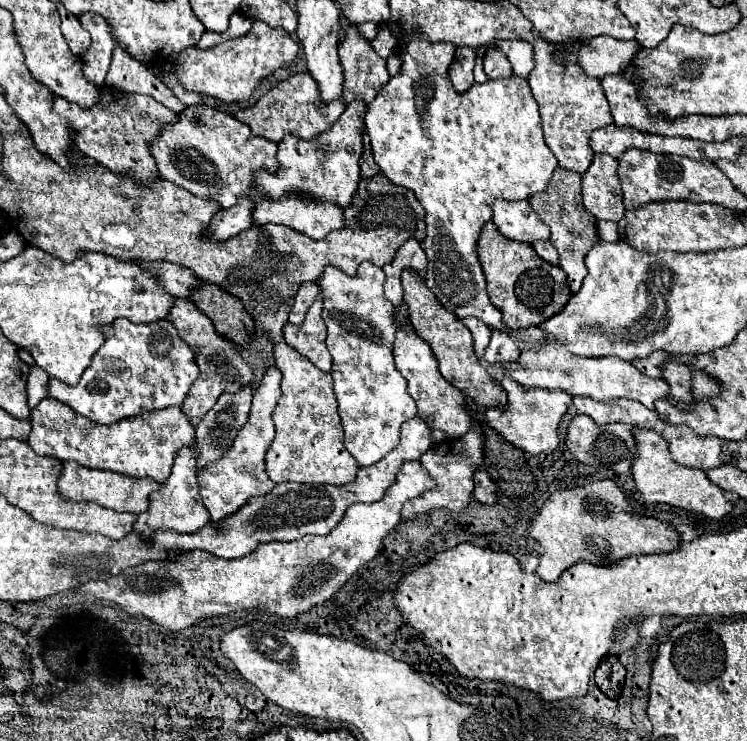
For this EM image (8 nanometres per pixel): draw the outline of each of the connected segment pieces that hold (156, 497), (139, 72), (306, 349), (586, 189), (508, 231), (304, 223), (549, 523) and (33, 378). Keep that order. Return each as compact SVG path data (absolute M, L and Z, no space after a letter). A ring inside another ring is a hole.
M197 438L191 442L191 446L183 446L173 462L173 472L169 474L167 482L161 484L159 490L155 490L149 496L149 510L139 514L137 522L133 524L133 530L143 534L145 538L151 536L155 530L175 530L175 532L197 532L209 522L207 508L201 502L199 486L197 486Z
M119 48L113 52L105 84L121 92L149 95L177 114L186 108L169 88L160 83L159 79L154 79L145 65Z
M321 294L317 296L317 302L309 308L309 314L305 316L305 322L301 326L291 326L287 324L283 328L285 340L299 350L305 358L309 358L317 368L329 372L331 370L331 354L327 350L325 338L327 338L327 326L321 316L323 308L323 298Z
M595 154L591 166L583 174L581 184L583 206L599 220L619 222L625 214L621 198L621 182L617 178L617 160L607 154Z
M495 200L491 208L493 224L505 238L527 244L533 244L537 240L549 240L549 228L543 226L539 216L529 208L527 200Z
M301 196L261 200L253 212L257 224L283 224L309 238L325 238L327 232L343 228L343 210L329 202L315 202Z
M595 480L585 486L575 486L575 488L565 488L559 492L553 492L545 504L539 508L535 518L531 520L531 536L545 548L545 552L539 556L539 566L537 574L545 582L555 582L561 572L565 572L571 564L579 560L589 560L597 564L611 564L619 558L631 556L631 554L663 554L663 552L673 552L679 546L679 532L657 518L651 516L641 516L635 514L635 510L629 506L625 494L613 480Z
M33 366L31 374L27 378L27 400L29 400L29 408L35 408L37 402L41 402L47 396L47 382L49 376L43 368Z

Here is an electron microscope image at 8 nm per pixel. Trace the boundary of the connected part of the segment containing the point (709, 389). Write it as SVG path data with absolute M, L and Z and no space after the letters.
M691 370L691 396L695 402L703 398L715 398L719 394L719 382L715 378L703 374L703 370Z

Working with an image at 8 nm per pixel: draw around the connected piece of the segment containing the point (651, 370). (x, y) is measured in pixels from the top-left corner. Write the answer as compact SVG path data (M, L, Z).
M657 350L655 354L651 354L651 356L643 358L643 360L633 360L633 364L635 364L643 374L647 374L647 376L651 376L651 378L661 378L663 366L665 366L665 362L667 362L669 358L671 358L671 354L667 354L665 350Z

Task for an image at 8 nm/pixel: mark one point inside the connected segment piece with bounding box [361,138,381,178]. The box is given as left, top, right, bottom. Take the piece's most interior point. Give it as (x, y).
(369, 167)

